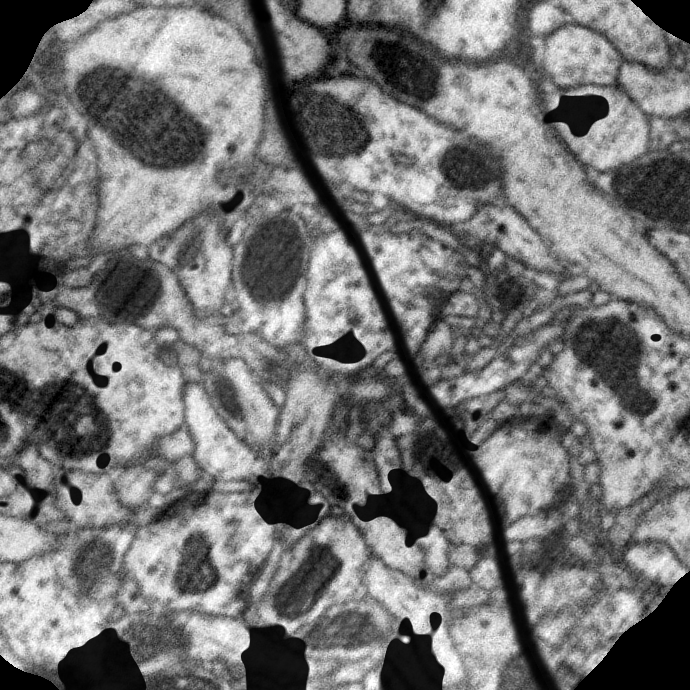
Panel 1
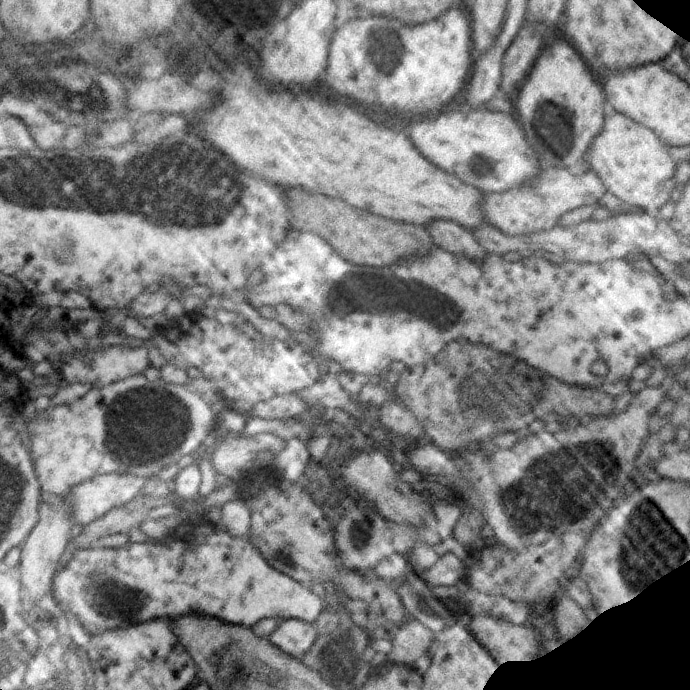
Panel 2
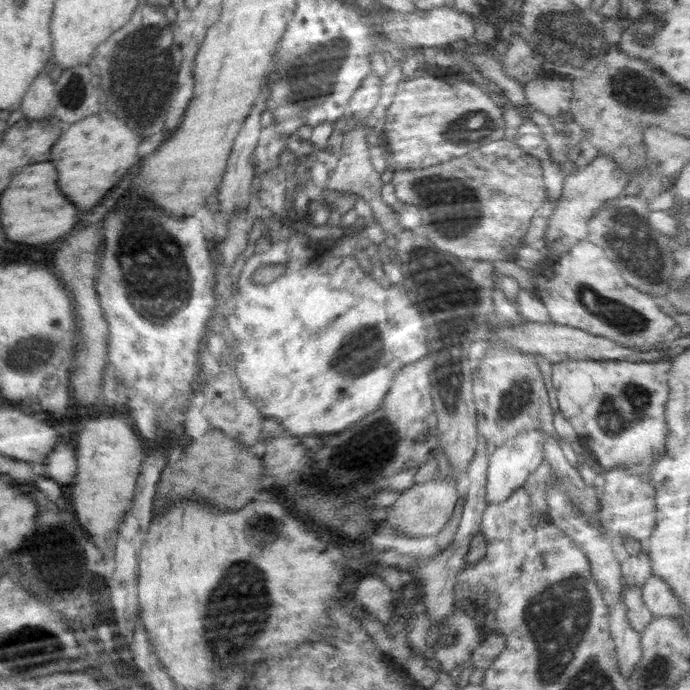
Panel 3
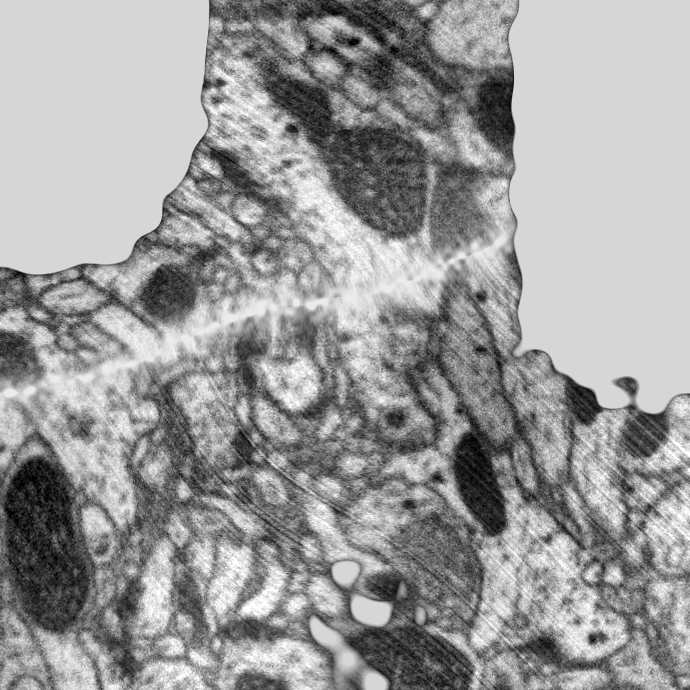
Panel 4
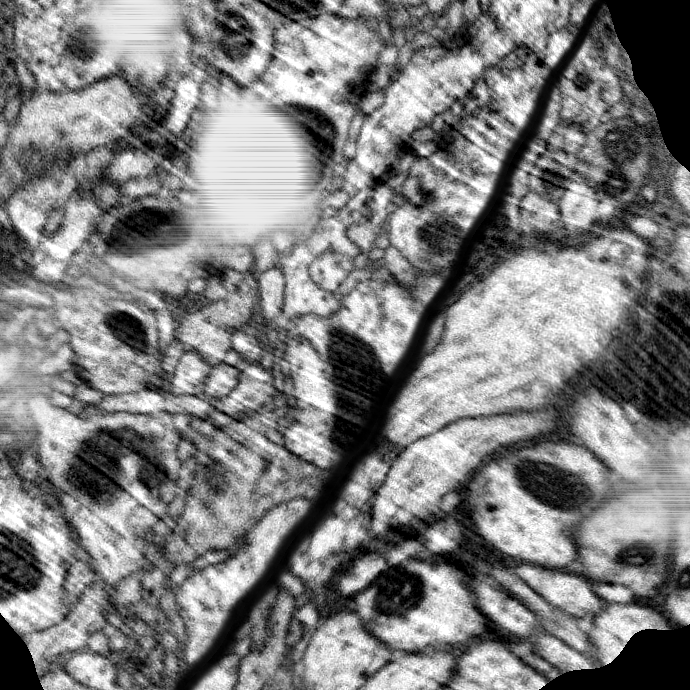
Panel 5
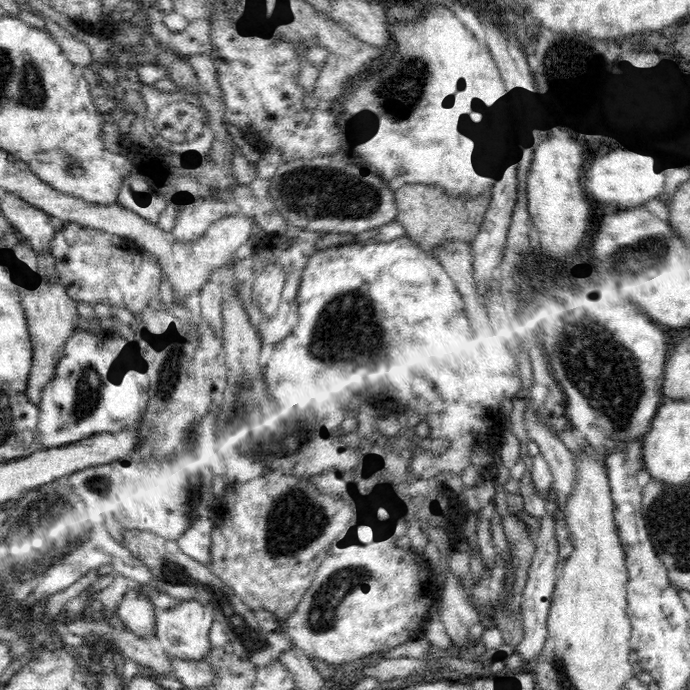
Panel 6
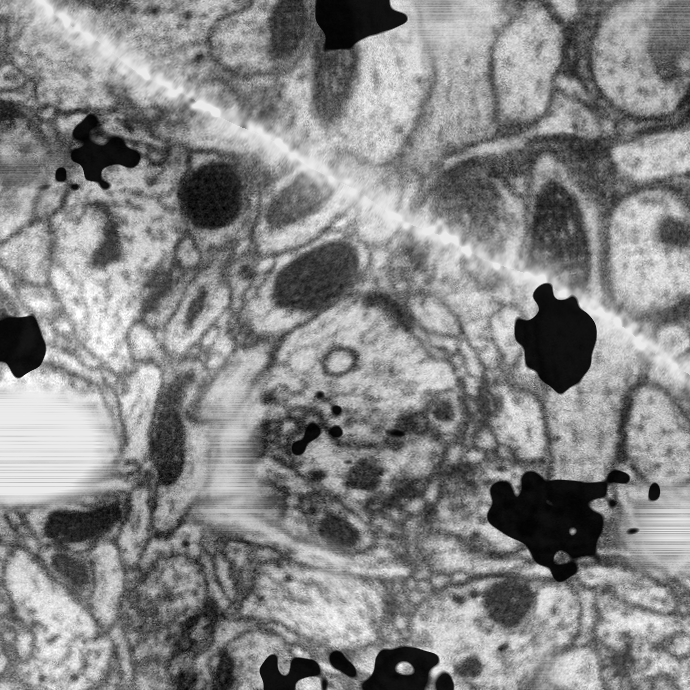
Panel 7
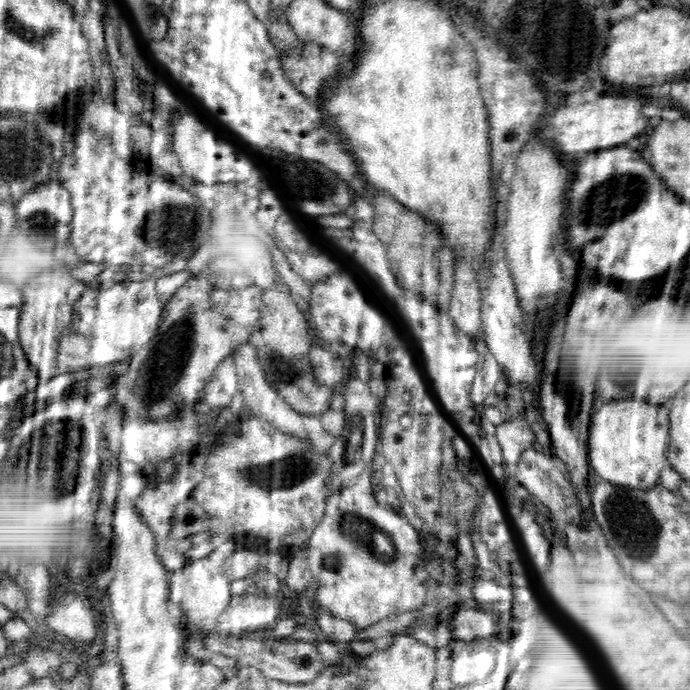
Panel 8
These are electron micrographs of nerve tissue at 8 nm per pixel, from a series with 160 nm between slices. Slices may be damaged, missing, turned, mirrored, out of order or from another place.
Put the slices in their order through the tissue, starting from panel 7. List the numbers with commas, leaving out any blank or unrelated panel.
7, 1, 3, 6, 8, 5, 2, 4

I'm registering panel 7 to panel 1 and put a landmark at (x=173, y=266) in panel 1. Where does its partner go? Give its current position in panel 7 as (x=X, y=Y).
(x=257, y=215)

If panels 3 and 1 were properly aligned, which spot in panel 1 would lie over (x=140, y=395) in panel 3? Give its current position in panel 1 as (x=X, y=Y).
(x=369, y=112)

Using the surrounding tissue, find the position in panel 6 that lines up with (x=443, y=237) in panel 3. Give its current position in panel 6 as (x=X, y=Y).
(x=286, y=472)

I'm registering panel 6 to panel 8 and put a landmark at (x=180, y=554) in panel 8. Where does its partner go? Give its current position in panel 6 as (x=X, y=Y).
(x=178, y=611)

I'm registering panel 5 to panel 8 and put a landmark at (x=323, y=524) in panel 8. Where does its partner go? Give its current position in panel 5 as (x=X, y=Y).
(x=138, y=410)

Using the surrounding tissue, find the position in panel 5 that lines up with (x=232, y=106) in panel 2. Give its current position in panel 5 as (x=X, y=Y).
(x=543, y=308)

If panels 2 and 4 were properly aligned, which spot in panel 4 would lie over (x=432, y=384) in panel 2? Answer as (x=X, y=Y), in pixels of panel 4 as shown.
(x=398, y=502)

